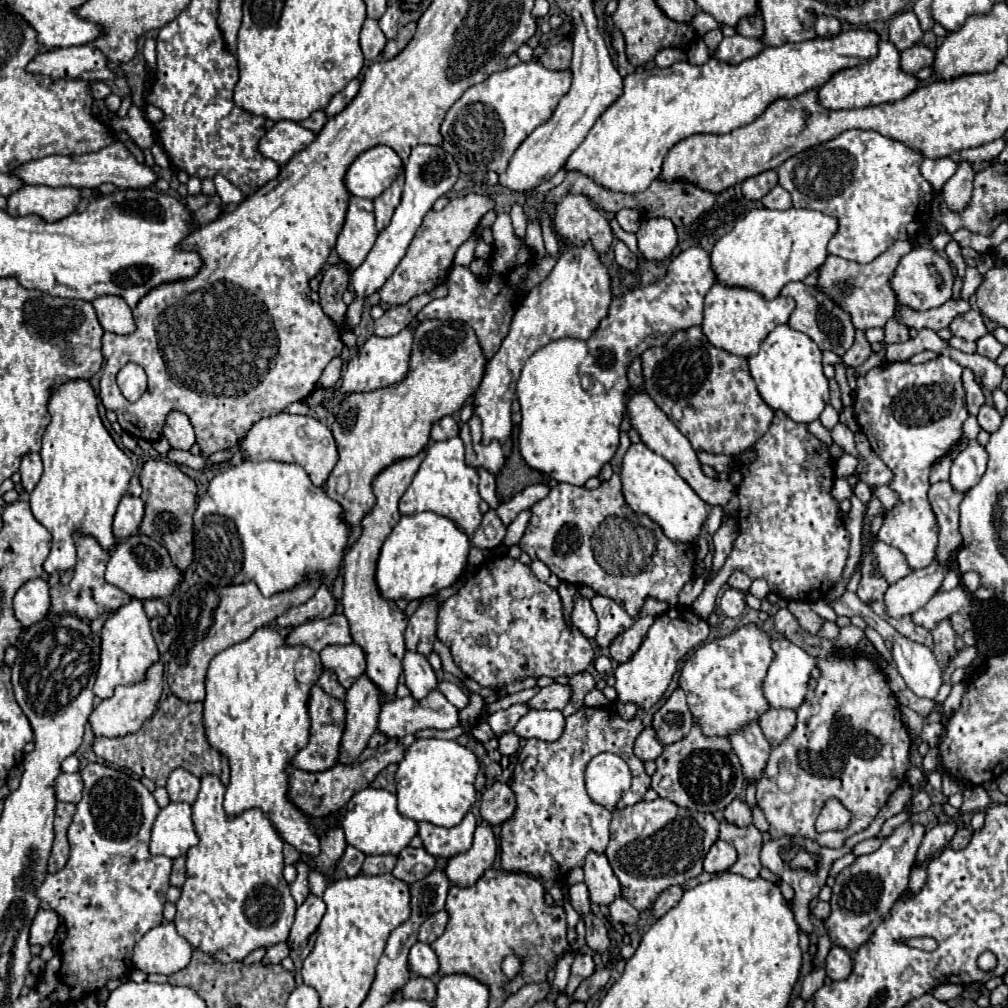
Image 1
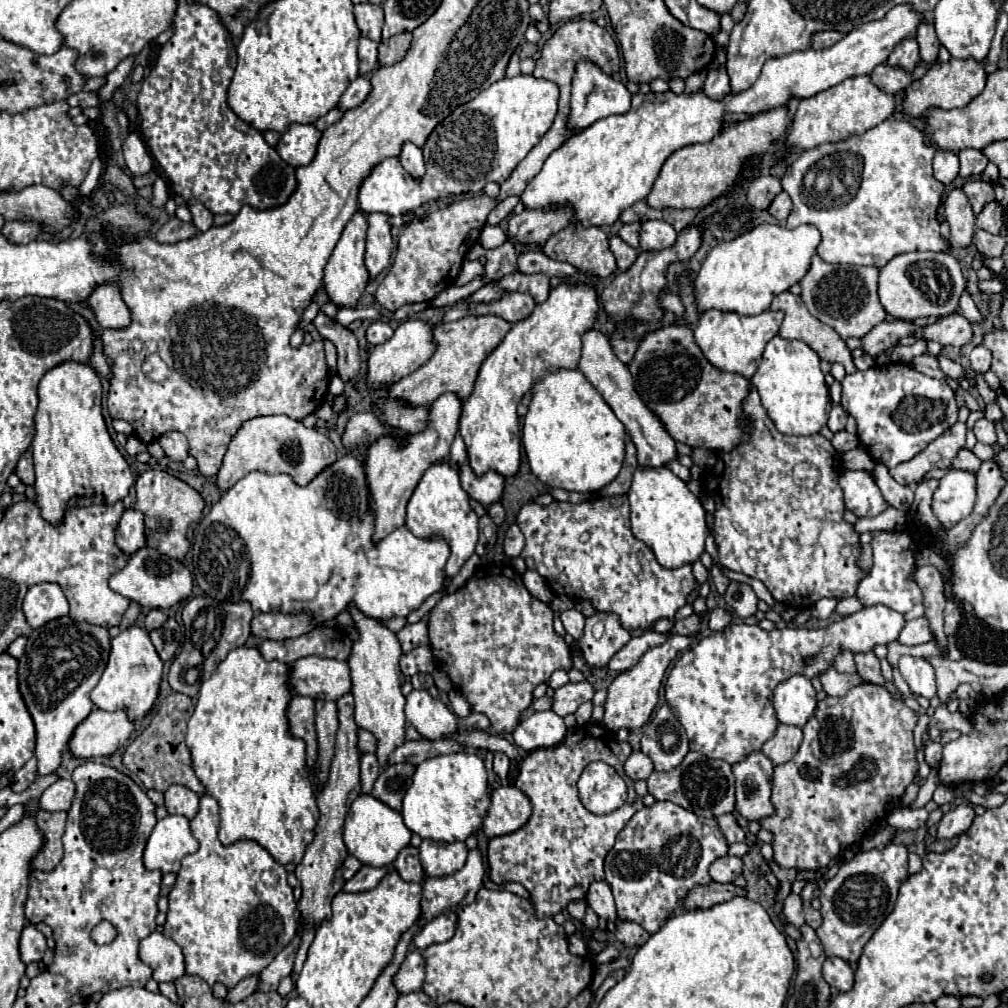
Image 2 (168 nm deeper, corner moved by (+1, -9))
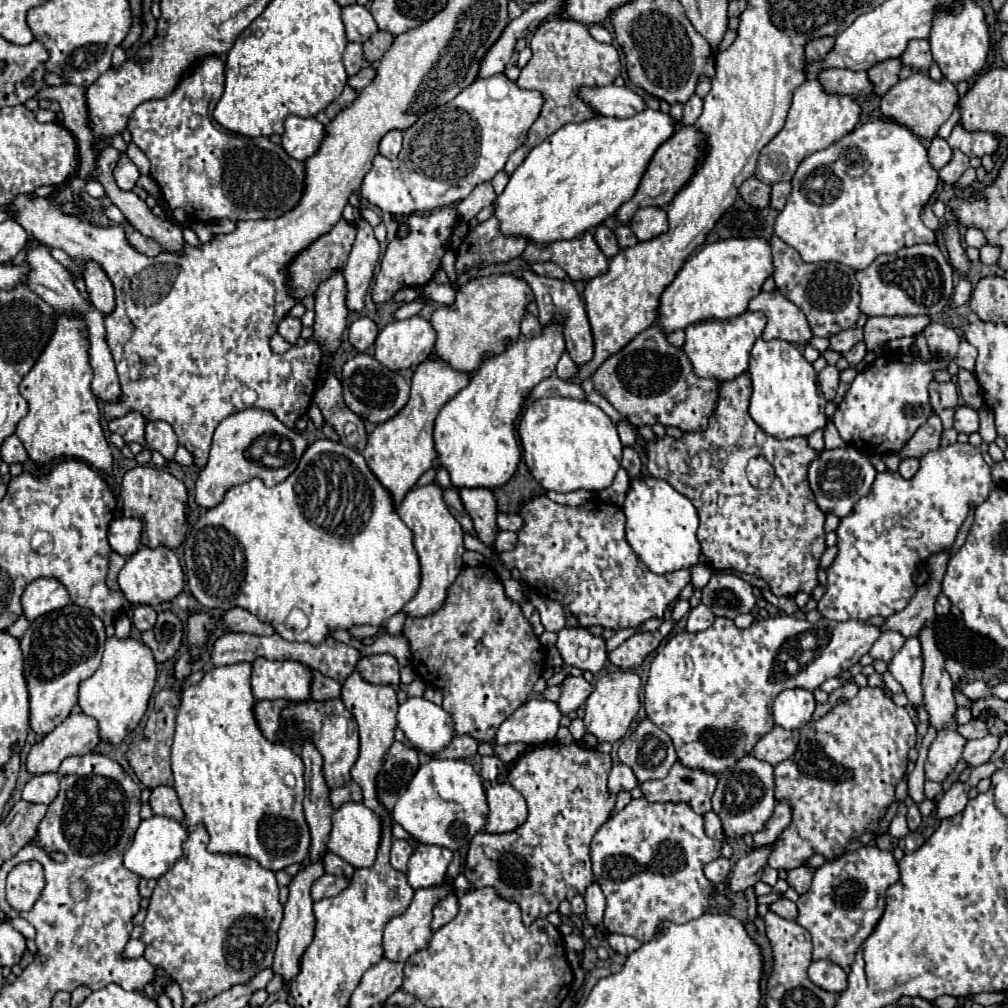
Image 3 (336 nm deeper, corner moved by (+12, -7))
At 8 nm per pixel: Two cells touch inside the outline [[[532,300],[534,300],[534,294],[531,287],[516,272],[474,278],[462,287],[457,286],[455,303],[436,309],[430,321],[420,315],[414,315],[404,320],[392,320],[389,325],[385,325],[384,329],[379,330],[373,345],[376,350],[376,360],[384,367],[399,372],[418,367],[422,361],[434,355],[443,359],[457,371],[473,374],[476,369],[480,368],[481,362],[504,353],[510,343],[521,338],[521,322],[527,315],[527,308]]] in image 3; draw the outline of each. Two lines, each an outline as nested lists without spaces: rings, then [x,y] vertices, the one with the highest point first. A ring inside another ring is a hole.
[[[516,272],[478,277],[462,287],[457,286],[455,303],[436,309],[430,319],[437,335],[431,355],[440,357],[457,371],[473,374],[476,369],[480,368],[481,362],[504,353],[510,343],[521,338],[521,322],[527,315],[527,308],[532,300],[534,300],[534,294],[531,287]]]
[[[420,315],[392,320],[374,342],[376,360],[396,372],[413,369],[431,356],[436,338],[432,322]]]

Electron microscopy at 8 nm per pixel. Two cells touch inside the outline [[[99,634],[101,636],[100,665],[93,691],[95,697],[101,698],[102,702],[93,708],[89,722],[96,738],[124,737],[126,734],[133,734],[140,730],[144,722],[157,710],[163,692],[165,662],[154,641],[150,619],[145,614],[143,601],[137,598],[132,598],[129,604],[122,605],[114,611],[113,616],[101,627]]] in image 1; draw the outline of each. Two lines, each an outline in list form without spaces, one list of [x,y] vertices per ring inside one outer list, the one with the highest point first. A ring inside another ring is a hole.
[[[132,598],[129,604],[113,612],[100,631],[100,665],[93,687],[95,697],[105,700],[114,695],[117,686],[136,685],[147,678],[147,672],[155,662],[163,660],[151,631],[150,619],[146,616],[143,601]]]
[[[164,660],[155,662],[147,672],[147,678],[136,685],[117,686],[111,698],[102,700],[90,713],[89,722],[96,738],[118,738],[140,730],[144,722],[157,710],[163,692]]]

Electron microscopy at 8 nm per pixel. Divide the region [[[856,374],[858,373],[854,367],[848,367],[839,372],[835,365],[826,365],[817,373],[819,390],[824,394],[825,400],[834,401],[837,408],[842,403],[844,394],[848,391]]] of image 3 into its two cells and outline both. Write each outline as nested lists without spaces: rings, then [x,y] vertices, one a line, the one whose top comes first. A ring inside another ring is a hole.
[[[826,365],[819,373],[817,373],[817,383],[819,390],[824,394],[827,401],[833,401],[836,397],[836,389],[838,389],[839,370],[835,365]]]
[[[848,367],[845,370],[842,370],[839,372],[839,378],[838,378],[838,389],[836,389],[836,397],[833,399],[834,403],[836,403],[836,408],[840,403],[842,403],[842,399],[844,399],[844,394],[846,391],[848,391],[850,385],[852,384],[852,381],[856,377],[857,371],[854,367]]]

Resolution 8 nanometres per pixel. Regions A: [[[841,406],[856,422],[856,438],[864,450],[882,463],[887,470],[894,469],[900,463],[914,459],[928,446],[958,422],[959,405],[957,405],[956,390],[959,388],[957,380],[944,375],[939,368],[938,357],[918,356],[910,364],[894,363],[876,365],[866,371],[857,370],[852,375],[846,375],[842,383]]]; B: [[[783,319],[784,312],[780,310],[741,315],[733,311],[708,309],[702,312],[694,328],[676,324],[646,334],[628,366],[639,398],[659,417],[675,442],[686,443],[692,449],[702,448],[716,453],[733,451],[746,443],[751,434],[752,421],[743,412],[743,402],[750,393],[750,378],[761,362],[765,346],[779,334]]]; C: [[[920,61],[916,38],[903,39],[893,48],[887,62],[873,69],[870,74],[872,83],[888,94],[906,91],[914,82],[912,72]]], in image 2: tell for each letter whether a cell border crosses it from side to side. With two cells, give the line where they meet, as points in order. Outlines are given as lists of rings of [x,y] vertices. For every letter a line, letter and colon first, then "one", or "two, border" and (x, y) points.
A: two, border (909, 365), (924, 374), (944, 379), (955, 390)
B: two, border (692, 328), (694, 342), (713, 364), (721, 370), (739, 372), (749, 378)
C: two, border (885, 63), (901, 66), (912, 71)

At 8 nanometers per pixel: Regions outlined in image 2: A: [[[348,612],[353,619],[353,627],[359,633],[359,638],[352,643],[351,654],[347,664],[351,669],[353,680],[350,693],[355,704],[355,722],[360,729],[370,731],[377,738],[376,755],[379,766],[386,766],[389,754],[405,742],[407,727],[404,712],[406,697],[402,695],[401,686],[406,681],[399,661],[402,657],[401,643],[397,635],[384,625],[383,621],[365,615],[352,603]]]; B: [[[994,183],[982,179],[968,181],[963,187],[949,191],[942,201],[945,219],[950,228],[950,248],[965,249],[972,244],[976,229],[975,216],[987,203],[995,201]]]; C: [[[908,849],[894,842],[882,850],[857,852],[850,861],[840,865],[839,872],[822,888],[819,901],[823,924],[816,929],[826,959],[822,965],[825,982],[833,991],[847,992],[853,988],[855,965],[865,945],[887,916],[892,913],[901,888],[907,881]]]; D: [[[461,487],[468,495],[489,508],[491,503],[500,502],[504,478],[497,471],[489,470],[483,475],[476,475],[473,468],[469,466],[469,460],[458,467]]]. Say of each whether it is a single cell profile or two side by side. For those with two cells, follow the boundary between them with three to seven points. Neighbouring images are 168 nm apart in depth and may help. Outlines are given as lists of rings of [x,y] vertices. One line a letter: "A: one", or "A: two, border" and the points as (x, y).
A: one
B: two, border (962, 187), (970, 202), (971, 210), (975, 215)
C: two, border (826, 957), (838, 956), (853, 965)
D: one

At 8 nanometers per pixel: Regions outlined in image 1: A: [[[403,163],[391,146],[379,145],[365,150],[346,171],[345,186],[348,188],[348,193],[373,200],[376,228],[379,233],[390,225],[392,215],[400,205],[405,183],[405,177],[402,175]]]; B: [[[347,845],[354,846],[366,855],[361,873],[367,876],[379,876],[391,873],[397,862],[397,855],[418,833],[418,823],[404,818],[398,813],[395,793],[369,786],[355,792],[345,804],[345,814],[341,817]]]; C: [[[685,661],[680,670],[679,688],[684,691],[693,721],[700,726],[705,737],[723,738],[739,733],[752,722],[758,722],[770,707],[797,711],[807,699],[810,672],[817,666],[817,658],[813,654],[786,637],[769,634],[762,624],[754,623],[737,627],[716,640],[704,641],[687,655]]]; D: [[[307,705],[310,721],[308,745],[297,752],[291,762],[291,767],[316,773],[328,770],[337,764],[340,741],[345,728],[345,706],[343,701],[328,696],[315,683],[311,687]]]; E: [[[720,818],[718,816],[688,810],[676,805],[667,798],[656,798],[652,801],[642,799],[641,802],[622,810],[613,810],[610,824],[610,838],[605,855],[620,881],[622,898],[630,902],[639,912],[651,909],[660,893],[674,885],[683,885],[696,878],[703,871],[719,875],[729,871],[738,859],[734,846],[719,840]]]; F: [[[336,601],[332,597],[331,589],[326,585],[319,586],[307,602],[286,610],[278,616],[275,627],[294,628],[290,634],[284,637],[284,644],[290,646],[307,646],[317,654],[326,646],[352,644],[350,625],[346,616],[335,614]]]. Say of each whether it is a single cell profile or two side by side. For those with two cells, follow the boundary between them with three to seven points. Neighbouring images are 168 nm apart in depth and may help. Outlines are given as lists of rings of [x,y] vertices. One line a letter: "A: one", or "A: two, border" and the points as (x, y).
A: two, border (401, 175), (387, 188), (373, 200)
B: two, border (366, 855), (392, 854), (396, 856)
C: two, border (774, 636), (770, 642), (774, 657), (767, 668), (761, 686), (763, 695), (770, 706)
D: one
E: two, border (718, 838), (704, 854), (702, 860), (703, 870)
F: two, border (334, 614), (332, 613), (328, 617), (304, 621), (293, 627)

